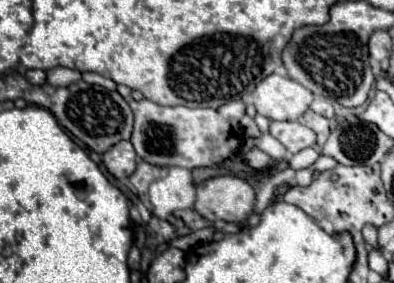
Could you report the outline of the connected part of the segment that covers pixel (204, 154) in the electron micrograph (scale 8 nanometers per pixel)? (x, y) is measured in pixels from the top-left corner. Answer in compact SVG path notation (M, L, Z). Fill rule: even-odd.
M149 100L131 102L135 114L135 128L131 142L139 158L157 166L183 166L183 168L201 168L213 166L229 158L233 150L241 146L241 118L245 114L245 104L241 100L213 110L213 108L185 108L185 106L159 106ZM235 126L235 136L233 136Z

